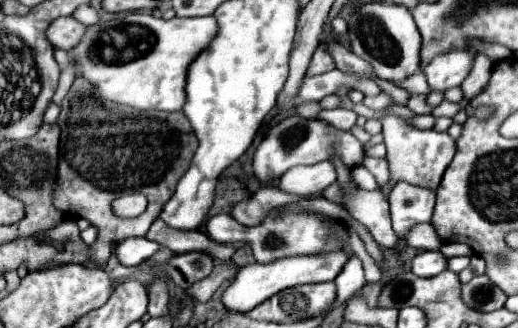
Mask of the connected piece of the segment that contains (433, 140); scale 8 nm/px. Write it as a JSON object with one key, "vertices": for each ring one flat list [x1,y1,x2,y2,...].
{"vertices":[[388,115,382,119,382,133,384,133,384,145,386,145,386,161,390,165,390,185,386,189,380,189,384,197,390,197,392,187,398,181,405,181,420,187,436,189,442,173,450,165,454,153,456,153,456,141,448,133,436,133,436,131,418,131,410,127,404,119]]}

